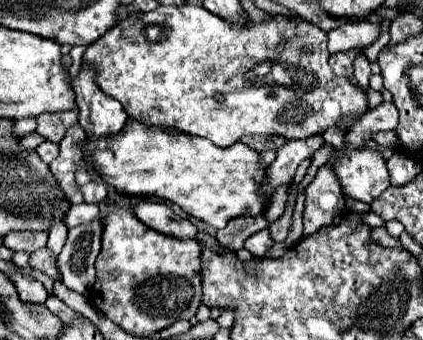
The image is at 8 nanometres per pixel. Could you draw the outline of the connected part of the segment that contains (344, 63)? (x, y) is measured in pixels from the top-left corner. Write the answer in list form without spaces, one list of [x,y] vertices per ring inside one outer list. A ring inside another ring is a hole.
[[[348,50],[348,52],[332,54],[332,56],[330,56],[330,66],[332,66],[334,74],[352,78],[352,64],[354,64],[354,60],[356,60],[356,56],[358,56],[360,52],[362,52],[362,50]]]

